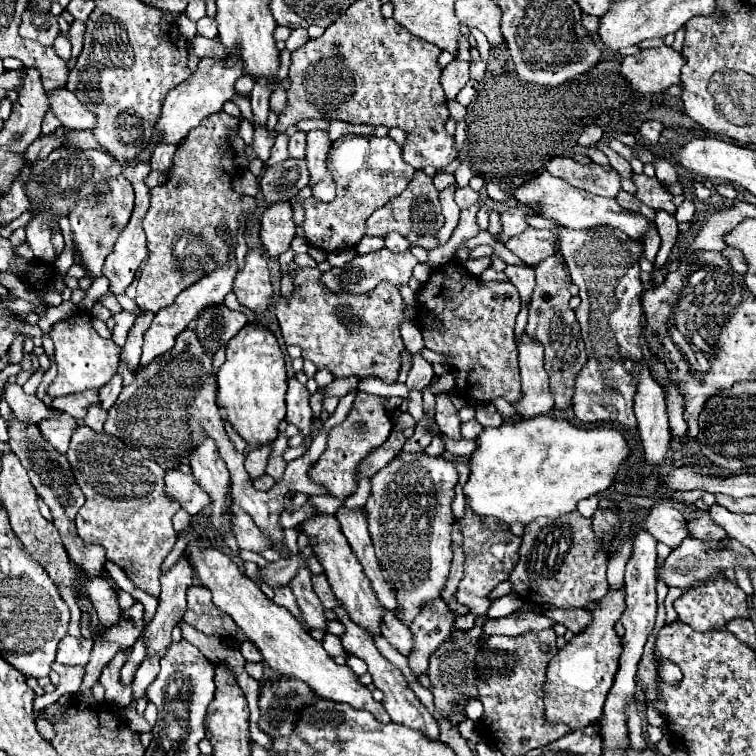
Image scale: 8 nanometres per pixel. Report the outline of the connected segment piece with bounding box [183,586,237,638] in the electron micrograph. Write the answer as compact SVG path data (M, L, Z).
M191 586L187 590L187 610L183 622L195 630L221 638L235 638L237 624L211 602L211 592L203 586Z

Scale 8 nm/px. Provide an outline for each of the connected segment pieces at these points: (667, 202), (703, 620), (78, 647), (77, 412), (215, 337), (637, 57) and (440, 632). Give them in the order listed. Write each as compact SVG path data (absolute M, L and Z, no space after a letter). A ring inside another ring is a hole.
M635 174L633 182L637 184L637 198L651 206L653 210L667 210L671 214L675 214L675 204L671 202L671 194L665 190L665 186L657 180L657 178L649 178L645 174Z
M709 580L707 584L699 584L695 588L689 588L687 592L683 592L683 596L679 600L675 600L675 610L679 614L679 620L683 620L685 624L689 624L691 628L699 630L699 632L705 632L705 630L711 630L711 628L717 628L717 630L723 630L725 628L725 622L727 620L733 620L733 618L750 618L749 612L747 612L747 596L745 592L731 584L729 580Z
M65 636L59 642L57 648L57 662L59 664L69 664L69 666L85 666L89 662L89 654L91 654L91 646L93 640L91 638L73 638L73 636Z
M87 390L87 392L79 392L79 394L67 394L67 396L53 398L51 406L81 420L81 418L85 418L89 404L97 404L97 402L99 402L99 392Z
M219 304L209 306L203 310L203 314L199 314L195 330L203 348L207 348L207 354L215 354L217 348L221 344L227 344L247 322L249 320L245 314L231 312L229 308Z
M671 46L647 48L621 62L623 76L639 94L663 94L671 86L681 84L681 68L685 60Z
M439 598L427 604L421 614L411 622L411 632L415 636L415 646L409 654L409 666L415 676L427 672L429 654L439 648L439 644L449 636L451 626L457 616L449 610L449 606Z

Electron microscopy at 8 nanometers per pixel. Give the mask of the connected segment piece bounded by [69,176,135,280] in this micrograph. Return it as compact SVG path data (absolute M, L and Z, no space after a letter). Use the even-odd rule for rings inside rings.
M123 176L111 178L109 182L103 182L103 192L105 192L105 202L97 204L93 198L91 200L81 200L77 206L69 212L69 222L73 230L73 242L77 256L81 258L81 268L85 270L85 276L95 280L103 272L105 258L111 254L111 248L115 246L115 240L127 226L131 212L133 212L133 202L135 202L135 192L131 188L131 182L127 182Z

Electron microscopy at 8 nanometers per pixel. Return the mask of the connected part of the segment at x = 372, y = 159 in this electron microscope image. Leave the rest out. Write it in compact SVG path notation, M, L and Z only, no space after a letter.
M345 134L331 144L327 170L337 184L335 200L319 202L315 198L307 198L303 204L305 238L311 246L323 252L337 252L357 246L365 232L365 220L377 208L385 206L389 198L401 194L415 174L415 168L403 160L402 148L391 136L377 138L357 134Z

